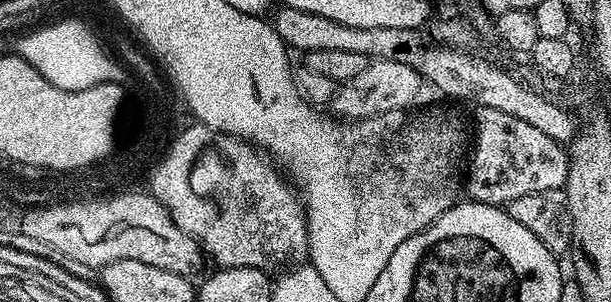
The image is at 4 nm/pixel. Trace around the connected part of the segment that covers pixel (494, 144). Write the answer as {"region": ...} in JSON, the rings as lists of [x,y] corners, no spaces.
{"region":[[[478,107],[476,113],[478,113],[478,132],[473,132],[472,135],[472,151],[474,147],[474,156],[470,159],[470,180],[465,180],[464,187],[470,190],[469,198],[476,203],[487,203],[493,207],[505,208],[512,201],[516,201],[520,197],[528,197],[529,195],[545,196],[546,191],[554,191],[557,189],[565,188],[566,178],[568,177],[568,169],[570,168],[570,161],[567,152],[564,150],[563,144],[552,137],[548,137],[547,134],[540,132],[538,129],[534,129],[528,121],[520,120],[518,116],[510,116],[508,113],[500,112],[498,109]]]}

